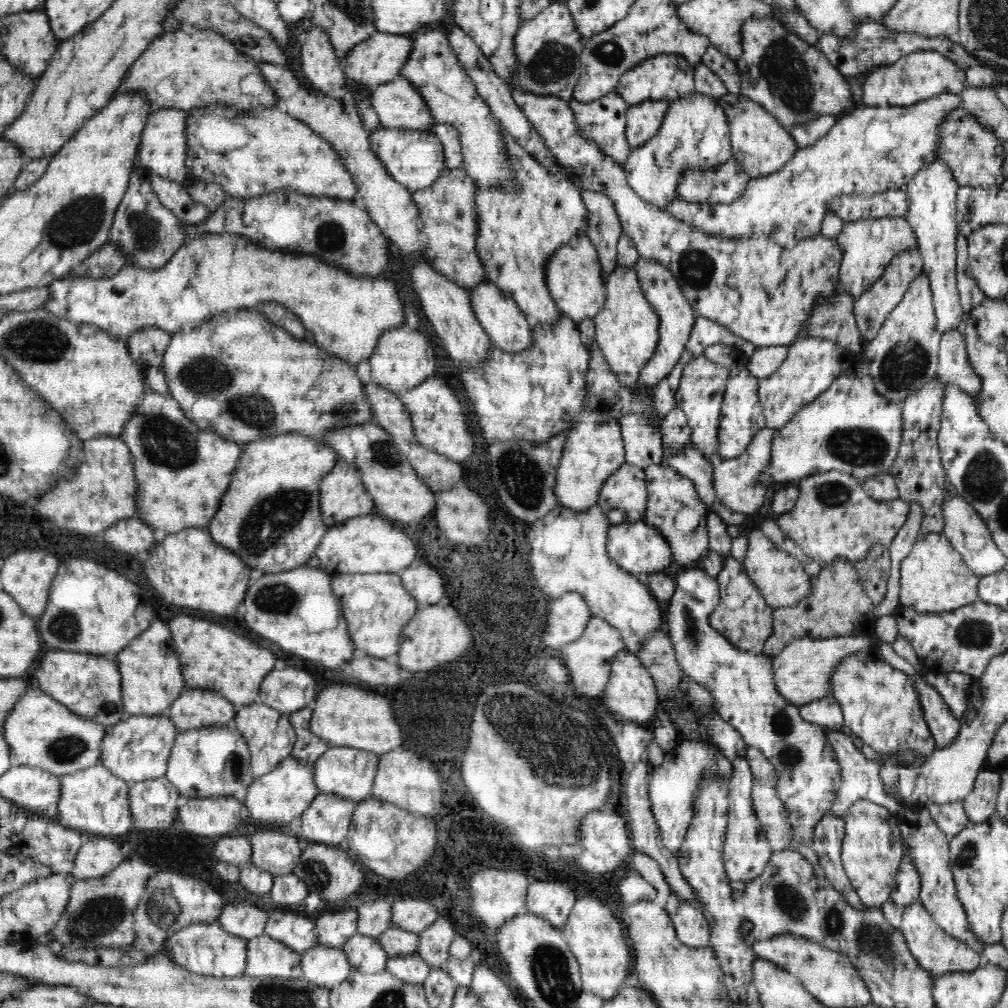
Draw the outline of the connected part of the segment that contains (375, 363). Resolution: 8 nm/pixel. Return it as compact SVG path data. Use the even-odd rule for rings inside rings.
M398 326L384 332L368 362L372 367L372 377L379 383L378 386L382 386L398 396L408 392L427 378L433 377L436 370L434 348L426 340L426 336L422 332L407 330L406 326Z

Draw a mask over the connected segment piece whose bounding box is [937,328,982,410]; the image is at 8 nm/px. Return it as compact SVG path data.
M962 328L942 335L939 343L937 376L942 384L954 384L964 389L972 397L977 410L977 392L982 384L980 377L974 373L970 365L966 348Z

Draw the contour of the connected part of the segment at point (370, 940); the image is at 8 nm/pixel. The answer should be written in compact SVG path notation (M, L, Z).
M356 933L343 944L342 950L353 969L365 973L386 971L387 953L374 937Z

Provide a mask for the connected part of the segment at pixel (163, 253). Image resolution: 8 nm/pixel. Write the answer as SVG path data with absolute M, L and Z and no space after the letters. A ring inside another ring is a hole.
M139 166L133 169L126 194L114 213L109 240L126 255L125 266L143 269L163 267L186 242L182 221L159 201L152 190L150 172L146 168Z

